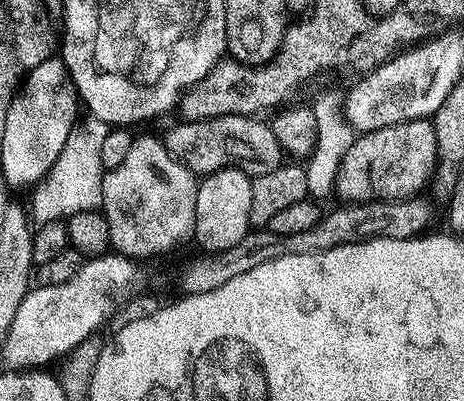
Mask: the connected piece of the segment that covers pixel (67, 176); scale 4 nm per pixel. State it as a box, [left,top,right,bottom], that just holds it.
[31,116,110,222]

